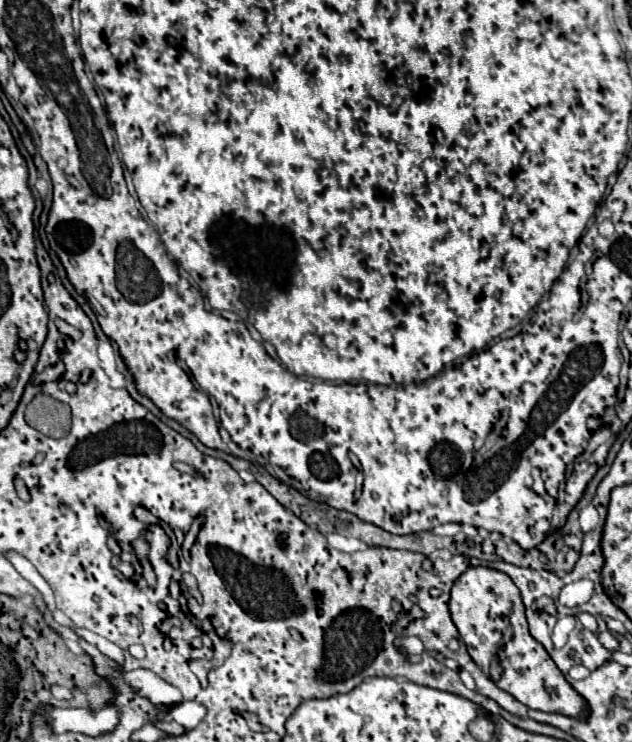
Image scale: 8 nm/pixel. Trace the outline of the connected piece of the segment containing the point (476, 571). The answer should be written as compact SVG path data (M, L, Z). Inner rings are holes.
M470 567L456 579L448 605L470 657L500 689L532 709L562 713L576 719L588 717L586 699L572 689L546 649L530 635L520 591L506 573L488 567ZM506 633L512 633L512 639L504 643Z

